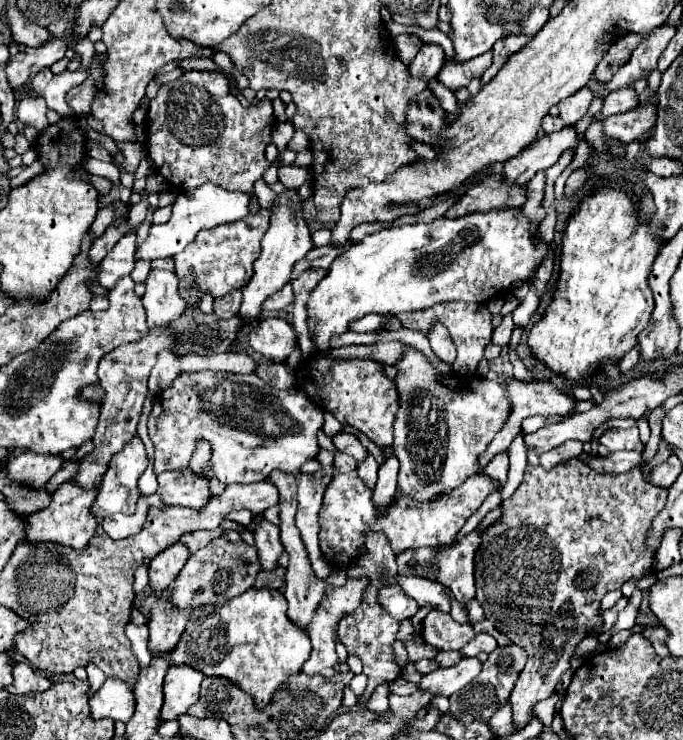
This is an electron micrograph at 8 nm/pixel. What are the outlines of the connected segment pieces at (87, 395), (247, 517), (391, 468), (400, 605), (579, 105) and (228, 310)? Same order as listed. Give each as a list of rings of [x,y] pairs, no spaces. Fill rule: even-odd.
[[[92,383],[92,385],[86,385],[78,391],[78,397],[84,399],[84,401],[90,401],[90,403],[102,403],[102,397],[104,397],[104,389],[100,387],[100,383]]]
[[[240,510],[240,511],[230,512],[226,516],[226,519],[231,521],[236,521],[244,526],[248,526],[251,523],[253,517],[254,517],[254,514],[249,510]]]
[[[390,457],[378,471],[376,481],[376,503],[388,503],[392,499],[392,491],[396,491],[396,477],[398,477],[398,459]]]
[[[386,587],[384,591],[380,591],[380,605],[386,607],[386,611],[398,621],[410,619],[418,611],[418,603],[400,587]]]
[[[584,87],[578,93],[562,99],[558,103],[558,109],[560,109],[560,117],[562,117],[564,125],[568,125],[568,127],[576,125],[588,113],[588,107],[590,107],[592,97],[594,97],[592,91],[588,87]]]
[[[232,291],[224,297],[214,299],[214,315],[220,319],[236,317],[238,309],[240,309],[240,291]]]

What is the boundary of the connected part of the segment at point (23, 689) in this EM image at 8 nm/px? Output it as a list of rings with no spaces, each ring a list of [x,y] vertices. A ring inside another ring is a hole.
[[[16,663],[14,665],[14,683],[6,687],[6,691],[22,695],[22,693],[30,693],[30,691],[44,691],[48,687],[52,687],[52,681],[46,679],[38,669],[34,669],[28,663]]]

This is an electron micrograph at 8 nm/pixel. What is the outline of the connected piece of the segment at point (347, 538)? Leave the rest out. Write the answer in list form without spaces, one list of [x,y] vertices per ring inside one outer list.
[[[356,471],[338,473],[326,487],[324,503],[320,511],[320,547],[322,555],[330,563],[330,567],[342,571],[348,567],[348,561],[356,561],[366,543],[366,531],[382,533],[388,537],[392,551],[398,555],[410,547],[434,547],[450,543],[456,533],[462,529],[466,519],[482,505],[482,501],[496,489],[496,481],[492,481],[486,473],[478,473],[468,477],[460,487],[452,493],[438,495],[428,503],[420,503],[410,495],[404,495],[400,489],[386,509],[380,509],[372,501],[372,489],[364,485]]]

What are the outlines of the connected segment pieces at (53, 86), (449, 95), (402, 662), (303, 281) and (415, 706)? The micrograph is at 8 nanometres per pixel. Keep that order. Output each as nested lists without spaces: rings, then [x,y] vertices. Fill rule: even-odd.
[[[88,67],[78,69],[78,71],[62,71],[62,73],[54,75],[54,79],[44,89],[44,95],[48,95],[48,97],[44,97],[48,107],[58,111],[64,117],[70,117],[74,111],[70,109],[70,105],[66,101],[66,93],[86,79],[86,71],[88,71]]]
[[[436,79],[428,81],[428,87],[430,87],[430,91],[434,91],[434,95],[440,99],[442,107],[444,107],[448,113],[456,115],[456,111],[458,111],[458,101],[456,101],[456,95],[454,95],[452,91],[448,91],[446,87],[440,87],[440,83],[436,83]]]
[[[396,641],[396,643],[394,643],[394,657],[398,659],[396,665],[400,665],[400,673],[402,673],[404,667],[408,665],[408,651],[406,651],[404,641]]]
[[[308,269],[304,271],[298,279],[292,281],[294,287],[294,305],[296,307],[304,307],[306,299],[308,299],[308,291],[312,291],[312,287],[316,287],[316,283],[326,275],[326,269]]]
[[[416,691],[414,695],[408,695],[408,697],[390,693],[390,707],[392,707],[392,711],[396,711],[396,715],[404,715],[404,719],[414,719],[416,711],[428,707],[432,697],[434,695],[428,695],[424,691]]]

